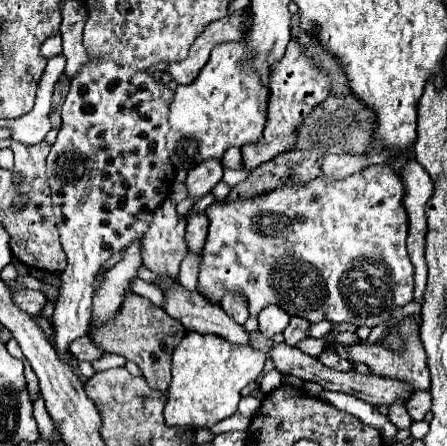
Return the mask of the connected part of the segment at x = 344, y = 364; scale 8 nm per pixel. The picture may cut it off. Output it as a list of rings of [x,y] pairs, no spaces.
[[[323,350],[321,354],[319,354],[319,360],[327,366],[327,368],[333,368],[333,370],[339,370],[339,372],[349,372],[349,370],[353,370],[353,364],[349,362],[349,360],[345,360],[345,358],[341,358],[337,352],[333,352],[333,350]]]

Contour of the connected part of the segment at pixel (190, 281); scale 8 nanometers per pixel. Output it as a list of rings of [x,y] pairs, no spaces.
[[[188,253],[181,262],[181,272],[177,276],[177,282],[181,282],[183,288],[191,292],[199,292],[199,266],[201,254]]]

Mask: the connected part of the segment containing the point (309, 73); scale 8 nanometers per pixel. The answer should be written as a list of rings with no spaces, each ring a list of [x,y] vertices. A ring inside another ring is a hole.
[[[291,38],[291,44],[287,46],[283,60],[279,64],[275,64],[275,72],[271,72],[269,90],[271,90],[271,106],[269,106],[269,118],[267,118],[267,126],[263,130],[263,138],[257,144],[247,144],[247,148],[241,148],[245,170],[253,170],[259,164],[263,164],[291,148],[291,144],[295,142],[295,130],[301,124],[301,120],[309,114],[309,110],[315,104],[319,104],[327,98],[329,80],[303,54],[301,44],[295,38]]]

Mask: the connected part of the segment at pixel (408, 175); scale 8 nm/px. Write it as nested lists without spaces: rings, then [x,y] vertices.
[[[411,158],[403,170],[401,178],[405,180],[405,198],[403,206],[409,216],[409,232],[407,232],[407,252],[409,260],[415,268],[415,290],[413,300],[419,302],[425,292],[425,280],[427,280],[427,264],[423,260],[423,232],[425,232],[425,204],[427,196],[431,196],[431,178],[419,164],[415,164],[415,158]]]

